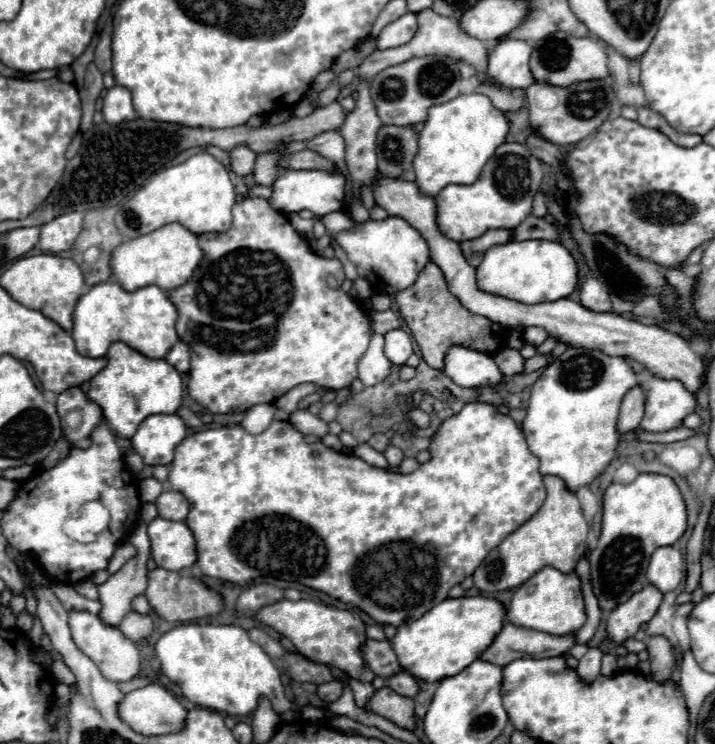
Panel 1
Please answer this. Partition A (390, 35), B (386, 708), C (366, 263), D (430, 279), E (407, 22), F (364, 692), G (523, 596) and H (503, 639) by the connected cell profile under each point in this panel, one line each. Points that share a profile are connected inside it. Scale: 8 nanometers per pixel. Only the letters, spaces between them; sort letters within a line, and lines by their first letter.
A E
B
C
D
F
G
H

